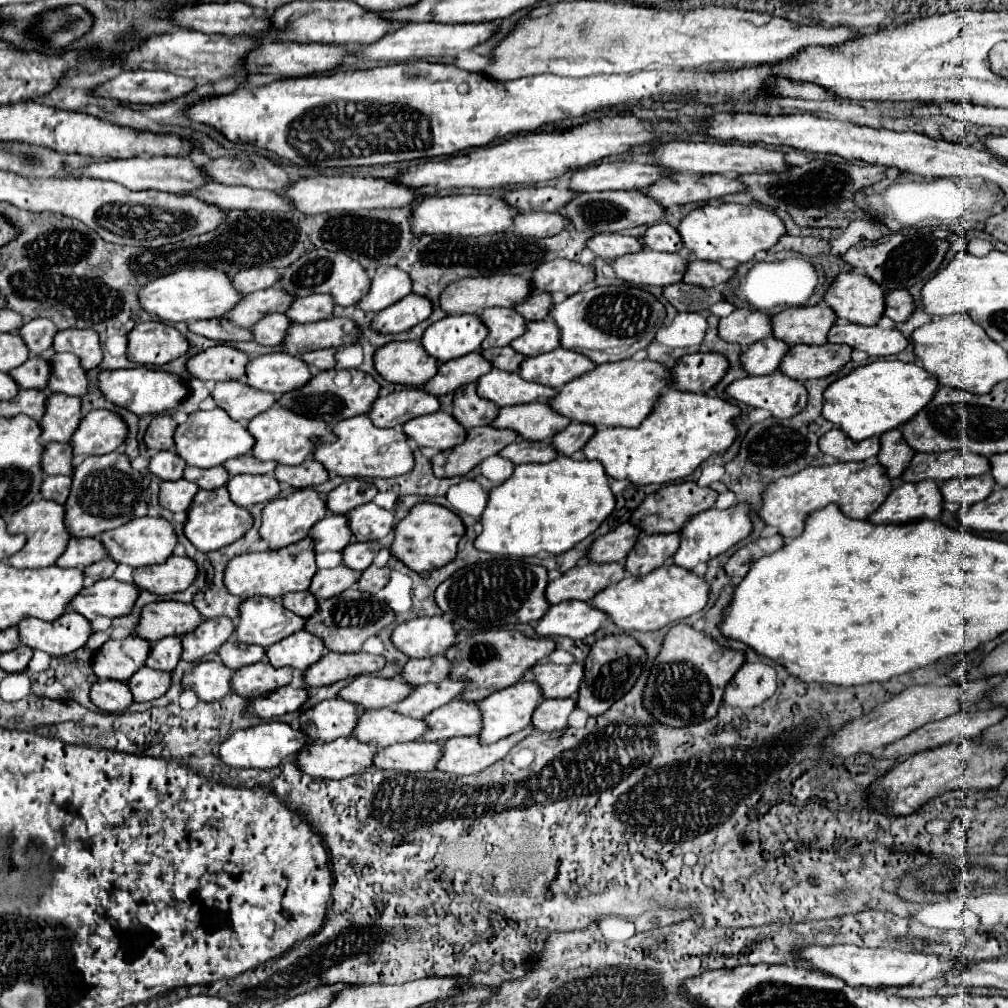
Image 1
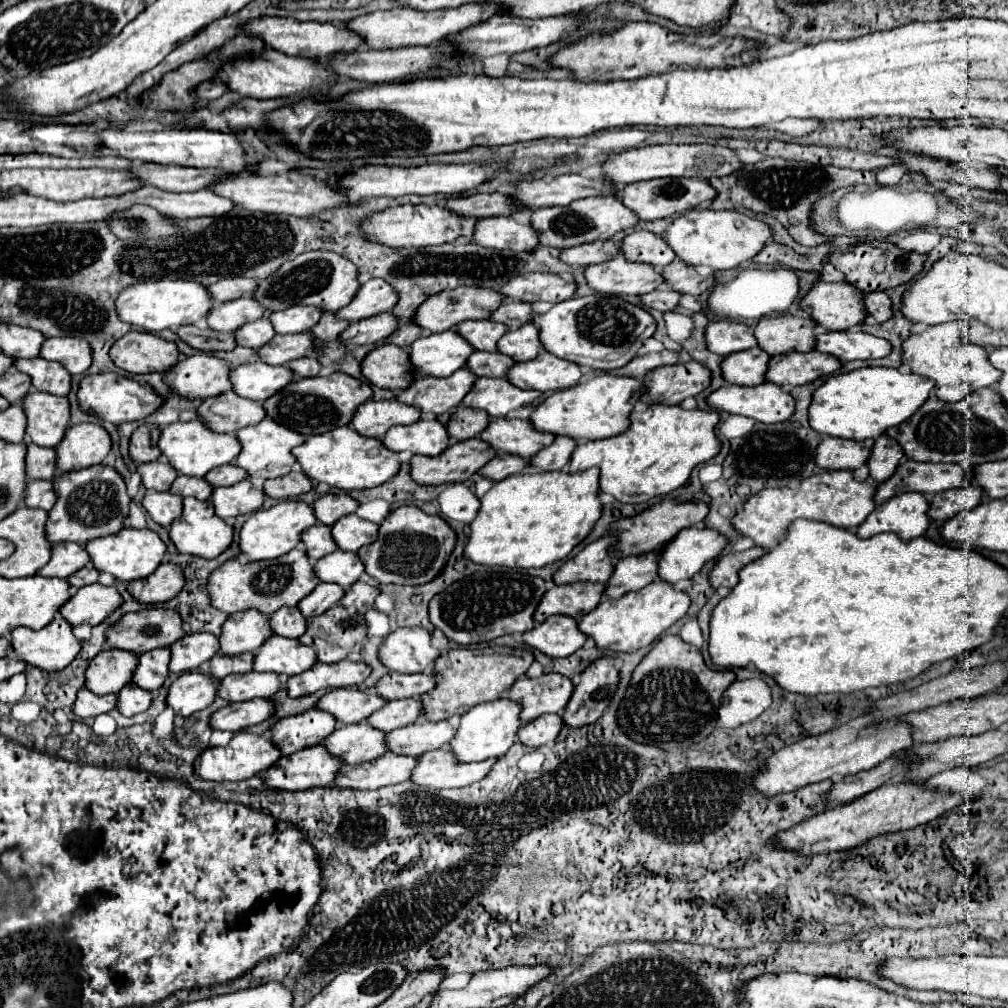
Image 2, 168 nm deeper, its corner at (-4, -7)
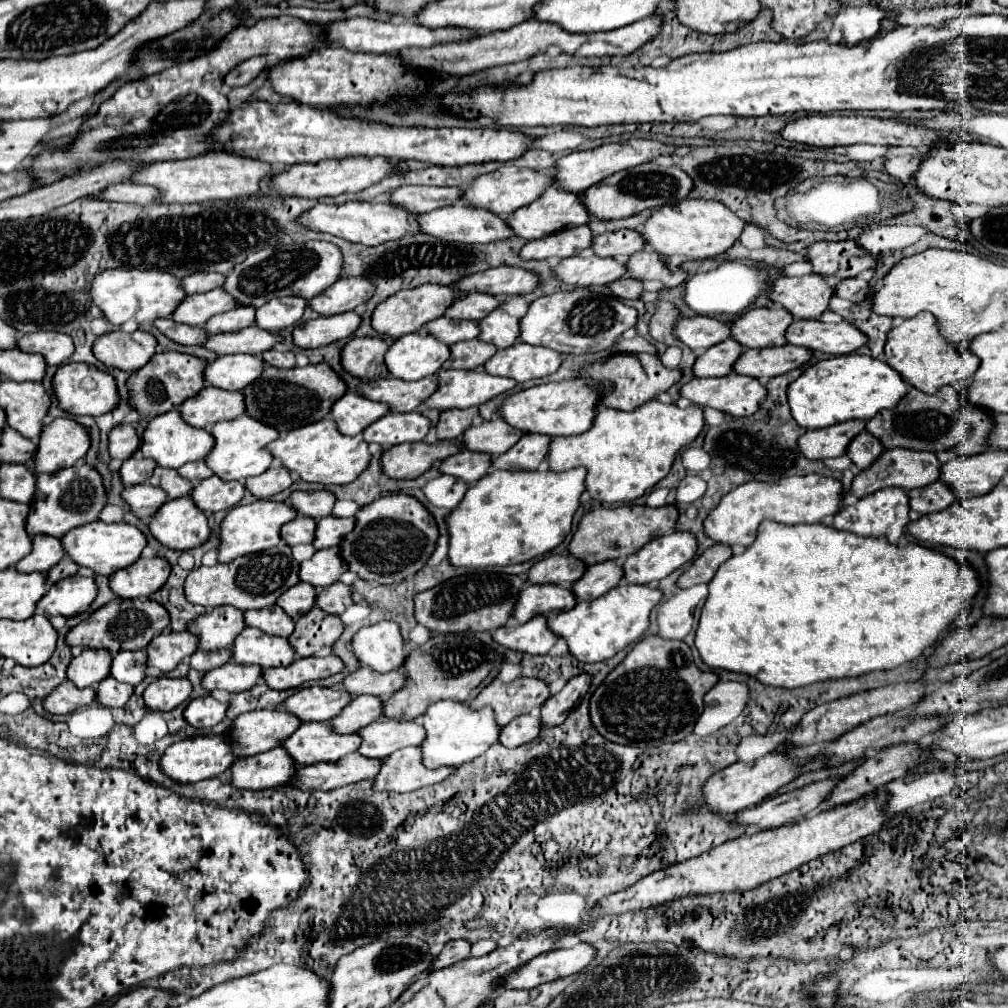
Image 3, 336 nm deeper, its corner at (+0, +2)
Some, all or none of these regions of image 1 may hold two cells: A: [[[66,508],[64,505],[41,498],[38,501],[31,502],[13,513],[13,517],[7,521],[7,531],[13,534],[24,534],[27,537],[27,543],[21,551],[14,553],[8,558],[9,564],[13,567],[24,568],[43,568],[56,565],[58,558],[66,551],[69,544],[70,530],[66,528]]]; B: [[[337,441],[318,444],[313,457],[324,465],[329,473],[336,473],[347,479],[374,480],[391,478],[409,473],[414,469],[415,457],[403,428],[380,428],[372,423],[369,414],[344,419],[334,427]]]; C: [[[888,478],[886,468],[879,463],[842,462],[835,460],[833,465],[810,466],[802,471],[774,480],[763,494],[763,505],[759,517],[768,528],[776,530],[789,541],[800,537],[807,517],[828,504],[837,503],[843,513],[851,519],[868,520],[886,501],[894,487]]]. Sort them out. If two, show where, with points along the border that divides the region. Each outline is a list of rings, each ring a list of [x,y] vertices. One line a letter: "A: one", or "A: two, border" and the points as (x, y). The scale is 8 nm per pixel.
A: one
B: one
C: one

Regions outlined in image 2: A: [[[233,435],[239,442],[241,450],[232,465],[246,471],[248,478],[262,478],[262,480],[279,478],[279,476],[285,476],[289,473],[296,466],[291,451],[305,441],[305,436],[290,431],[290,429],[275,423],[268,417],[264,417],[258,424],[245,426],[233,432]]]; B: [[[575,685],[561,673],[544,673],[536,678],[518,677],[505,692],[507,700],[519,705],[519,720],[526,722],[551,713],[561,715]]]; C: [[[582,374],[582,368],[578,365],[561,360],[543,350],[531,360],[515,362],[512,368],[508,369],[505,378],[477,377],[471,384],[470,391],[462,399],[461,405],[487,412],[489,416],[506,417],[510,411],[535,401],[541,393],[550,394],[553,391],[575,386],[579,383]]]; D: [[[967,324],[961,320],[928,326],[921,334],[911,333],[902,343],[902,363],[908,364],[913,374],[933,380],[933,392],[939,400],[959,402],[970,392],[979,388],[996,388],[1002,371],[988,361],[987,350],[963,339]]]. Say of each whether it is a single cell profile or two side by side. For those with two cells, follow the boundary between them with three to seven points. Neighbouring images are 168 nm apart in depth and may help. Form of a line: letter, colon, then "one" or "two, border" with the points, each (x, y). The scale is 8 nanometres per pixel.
A: one
B: one
C: two, border (505, 378), (514, 386), (522, 389), (535, 389), (540, 393)
D: one

